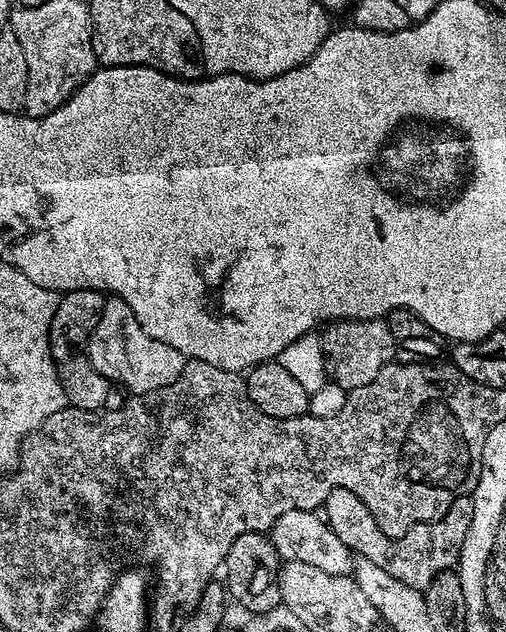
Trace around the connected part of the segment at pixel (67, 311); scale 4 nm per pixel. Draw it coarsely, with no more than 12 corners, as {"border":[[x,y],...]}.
{"border":[[61,293],[48,343],[69,403],[116,410],[125,391],[88,359],[105,295]]}

